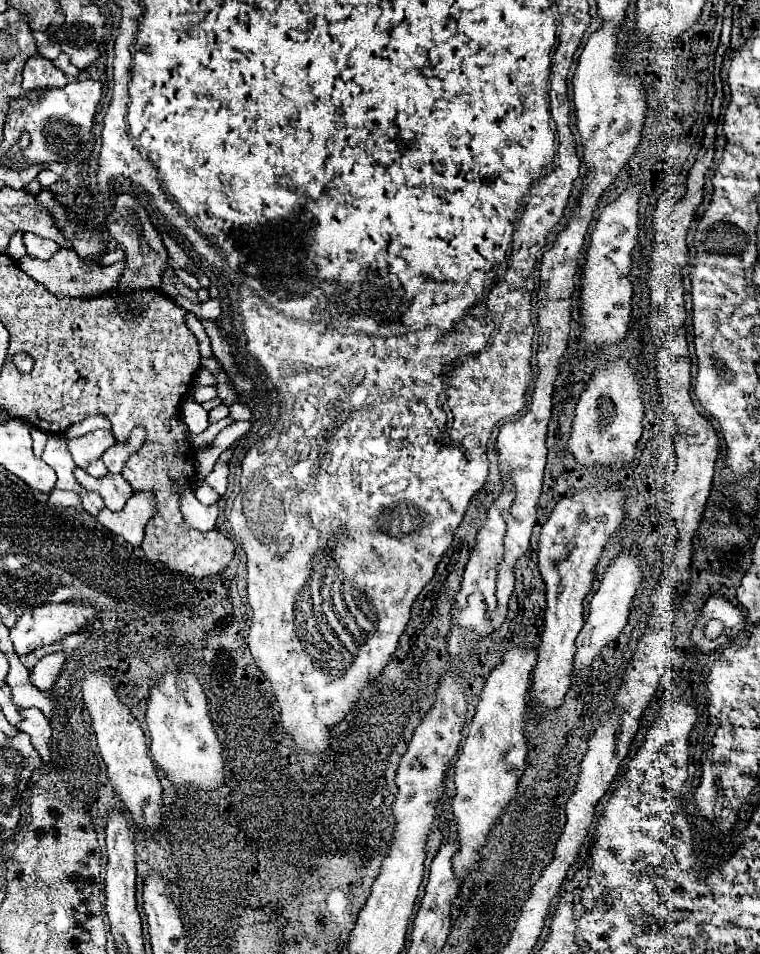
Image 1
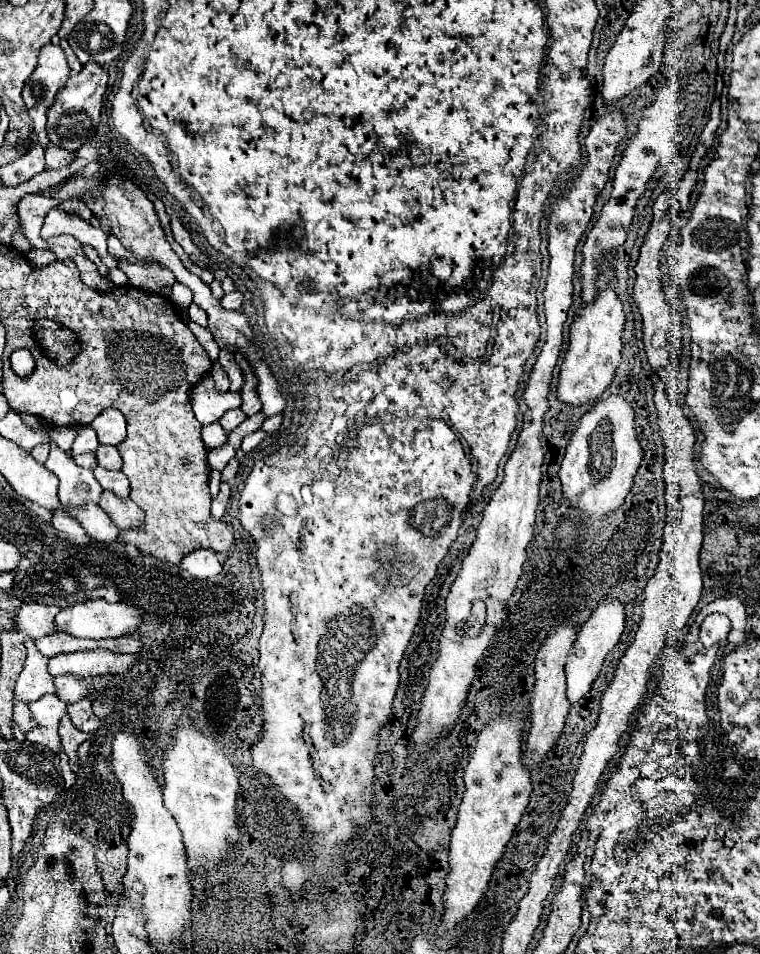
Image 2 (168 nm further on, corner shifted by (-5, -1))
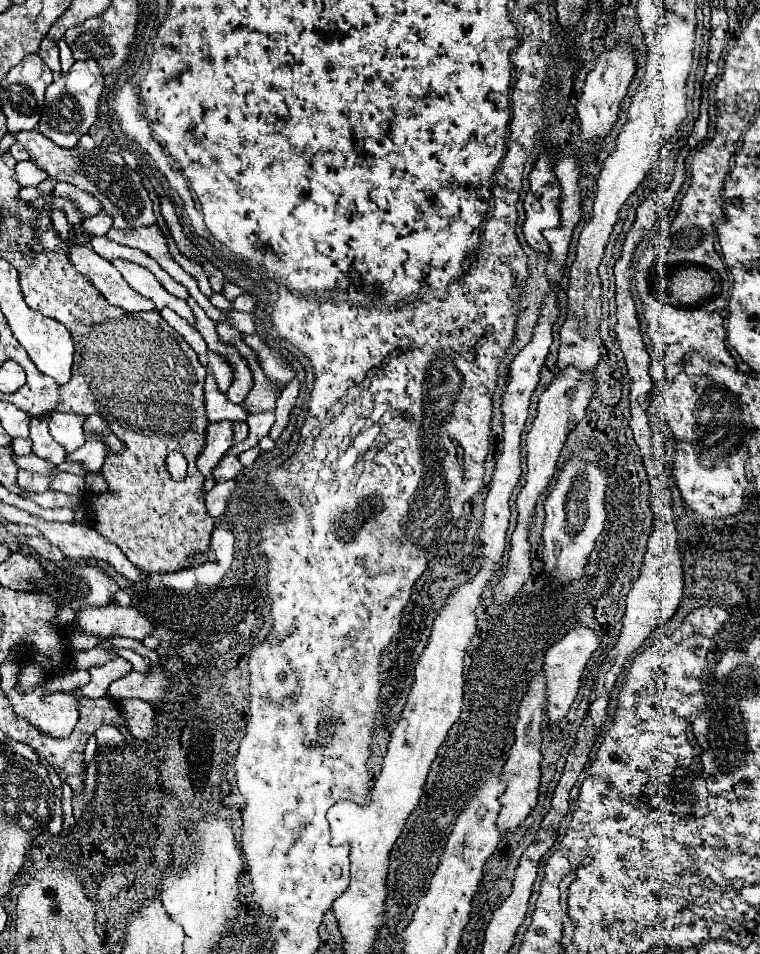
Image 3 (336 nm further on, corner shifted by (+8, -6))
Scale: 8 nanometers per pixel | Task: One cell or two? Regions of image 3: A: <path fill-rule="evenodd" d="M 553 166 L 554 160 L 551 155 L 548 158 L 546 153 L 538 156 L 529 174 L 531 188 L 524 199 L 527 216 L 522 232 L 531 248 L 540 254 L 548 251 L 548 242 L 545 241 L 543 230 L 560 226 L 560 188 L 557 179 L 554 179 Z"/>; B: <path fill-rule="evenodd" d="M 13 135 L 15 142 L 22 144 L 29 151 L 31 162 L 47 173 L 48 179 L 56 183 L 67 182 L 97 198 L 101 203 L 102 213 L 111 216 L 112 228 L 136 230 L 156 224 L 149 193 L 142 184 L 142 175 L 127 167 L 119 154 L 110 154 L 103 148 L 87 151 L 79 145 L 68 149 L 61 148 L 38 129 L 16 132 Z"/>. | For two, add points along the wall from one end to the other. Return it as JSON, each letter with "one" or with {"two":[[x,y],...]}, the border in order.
{"A":"one","B":"one"}

